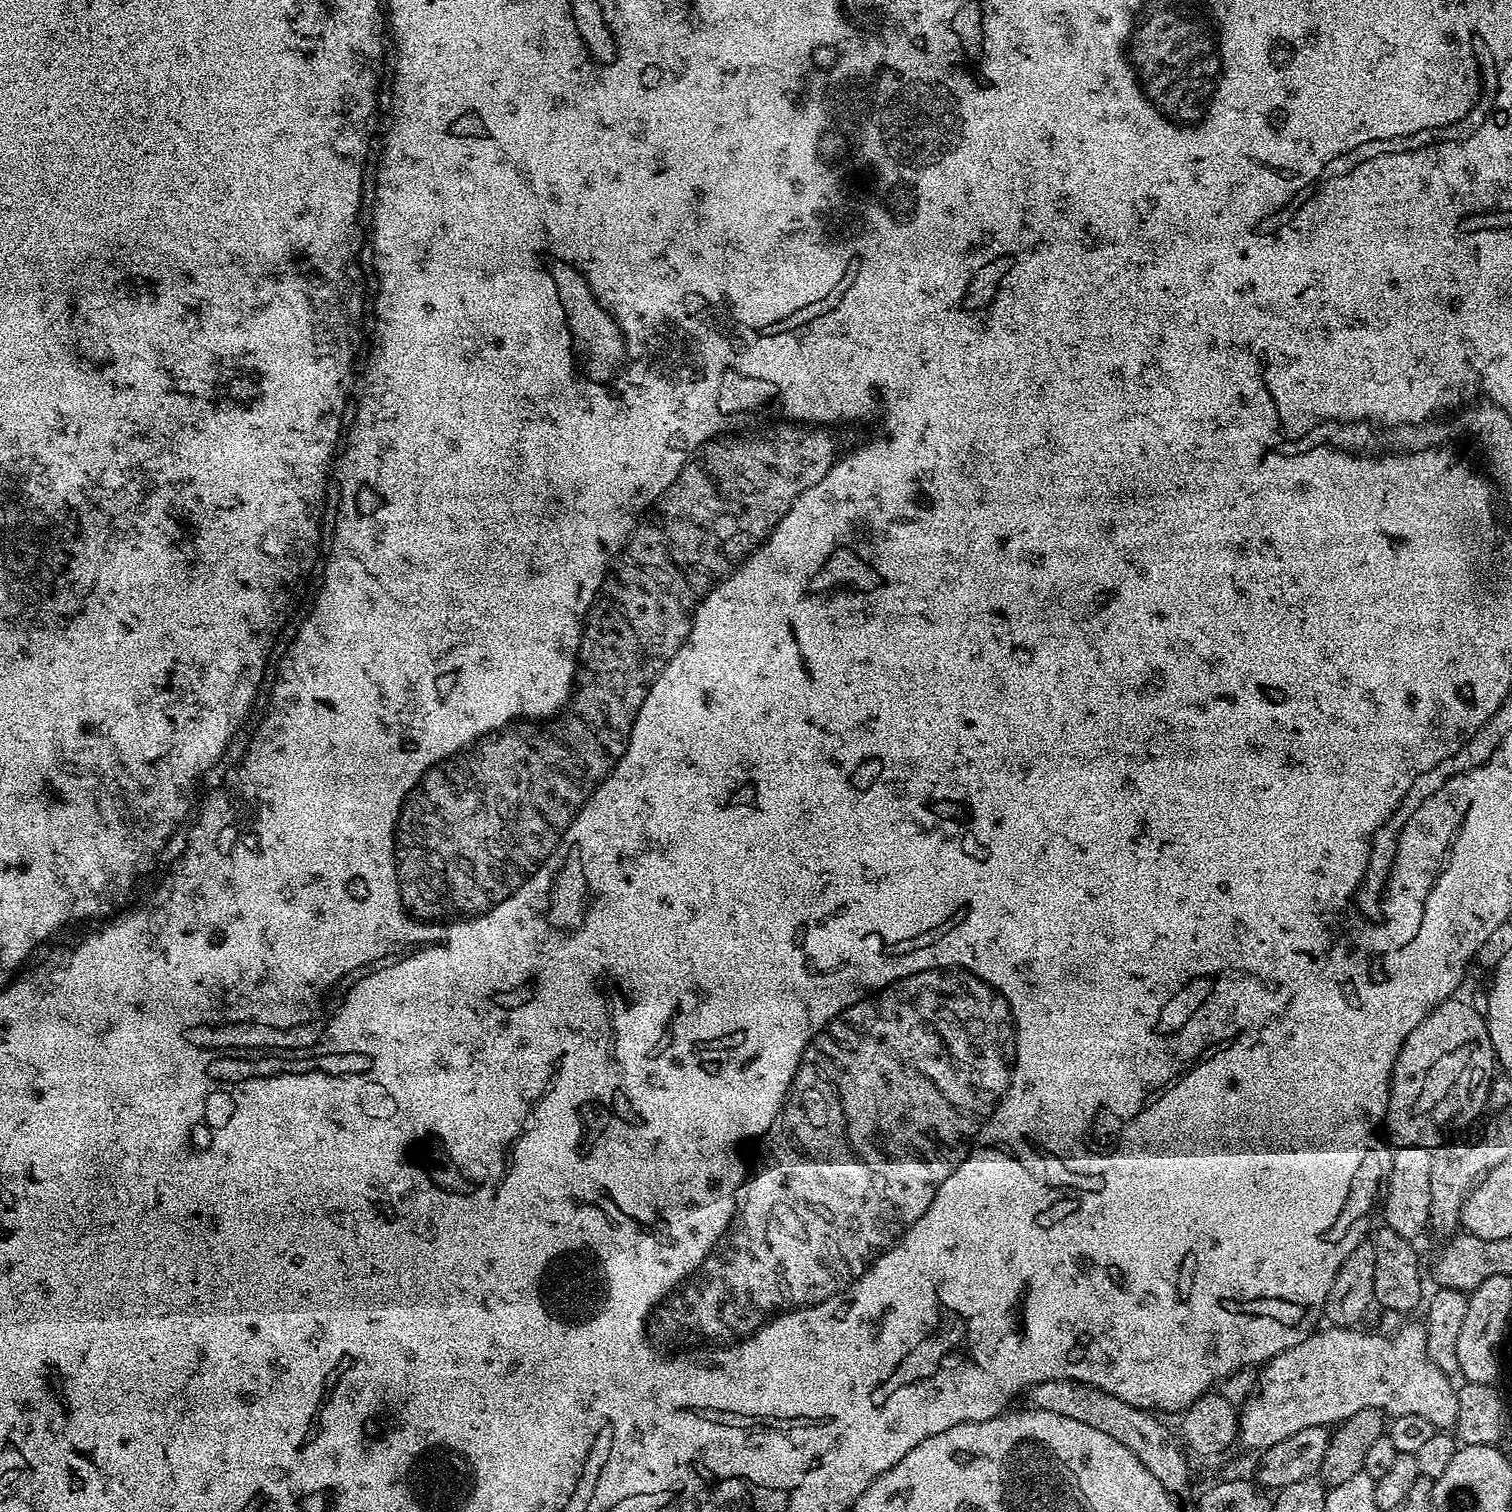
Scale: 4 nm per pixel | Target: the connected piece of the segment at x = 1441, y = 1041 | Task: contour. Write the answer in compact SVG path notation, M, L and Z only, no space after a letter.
M1460 999L1444 1000L1437 1008L1433 1008L1428 1017L1408 1035L1394 1062L1392 1082L1388 1090L1388 1109L1384 1111L1382 1124L1385 1129L1388 1127L1387 1139L1396 1148L1436 1148L1456 1134L1451 1132L1468 1128L1472 1123L1475 1125L1485 1111L1488 1092L1498 1072L1496 1051L1490 1042L1488 1022L1481 1009L1479 1012Z

